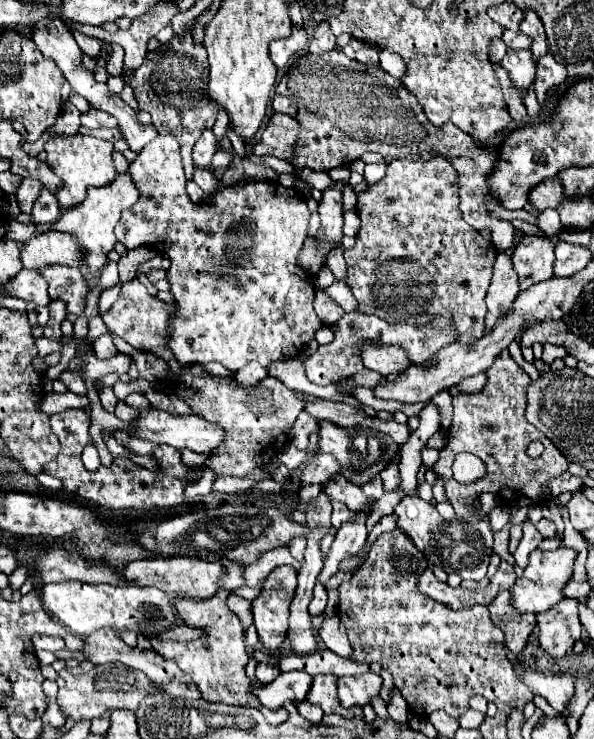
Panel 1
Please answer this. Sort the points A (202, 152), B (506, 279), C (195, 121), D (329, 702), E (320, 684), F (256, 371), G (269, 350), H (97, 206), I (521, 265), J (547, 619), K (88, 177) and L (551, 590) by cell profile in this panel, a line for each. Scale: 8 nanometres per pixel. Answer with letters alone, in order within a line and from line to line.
A
B
C
D E
F
G
H
I
J
K
L

